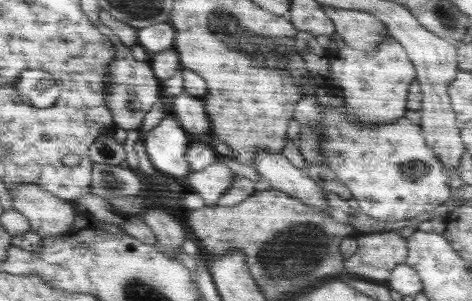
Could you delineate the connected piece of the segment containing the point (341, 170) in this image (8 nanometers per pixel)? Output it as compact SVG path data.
M322 91L305 96L297 103L294 112L294 119L302 125L308 125L317 131L317 121L324 123L324 161L336 173L336 178L341 180L353 198L358 201L362 212L378 220L413 220L422 212L432 212L436 210L442 202L448 200L450 187L448 175L445 174L444 163L436 155L436 150L425 141L424 131L420 125L411 124L404 116L392 123L382 124L361 124L351 112L339 107L328 112L320 112L316 97Z

